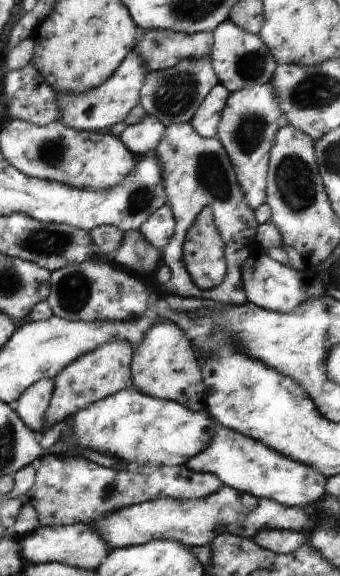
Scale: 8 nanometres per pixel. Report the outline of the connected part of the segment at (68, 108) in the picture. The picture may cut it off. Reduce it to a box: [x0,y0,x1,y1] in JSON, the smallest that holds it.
[59,50,150,133]

